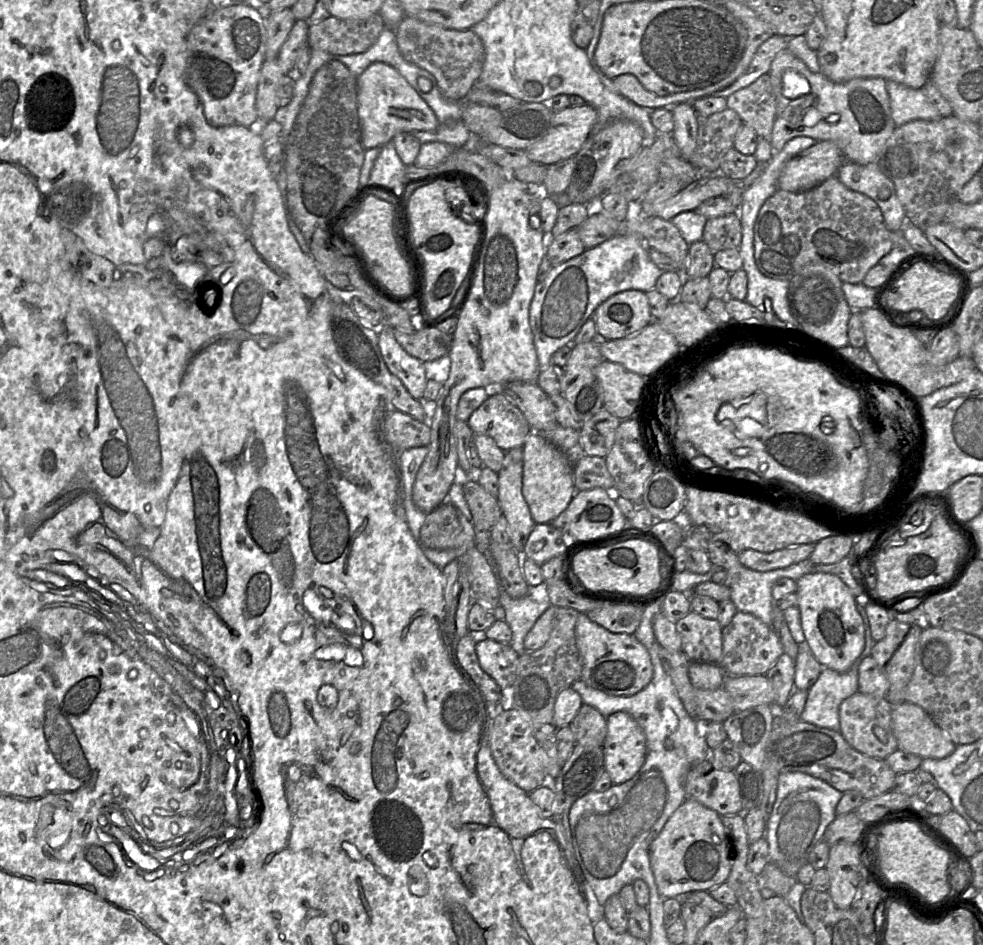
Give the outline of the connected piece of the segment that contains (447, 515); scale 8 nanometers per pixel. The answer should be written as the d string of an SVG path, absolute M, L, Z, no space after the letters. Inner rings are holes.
M445 502L427 513L420 529L420 541L435 550L458 548L462 545L462 527L453 504Z

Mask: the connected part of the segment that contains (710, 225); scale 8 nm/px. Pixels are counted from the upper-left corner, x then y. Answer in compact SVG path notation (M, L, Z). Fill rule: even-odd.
M739 213L709 218L703 230L702 239L714 253L739 249L742 241L742 228Z

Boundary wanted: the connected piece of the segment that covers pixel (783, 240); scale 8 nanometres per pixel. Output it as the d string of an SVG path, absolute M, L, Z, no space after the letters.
M835 174L804 192L777 189L764 202L754 224L754 259L764 276L776 280L790 281L808 265L823 265L843 283L857 284L895 246L890 232L877 203L870 197L847 188Z

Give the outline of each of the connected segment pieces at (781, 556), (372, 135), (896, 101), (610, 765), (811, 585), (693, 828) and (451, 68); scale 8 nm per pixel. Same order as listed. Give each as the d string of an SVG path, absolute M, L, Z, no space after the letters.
M816 543L800 544L769 553L746 549L738 553L740 563L751 570L767 572L808 559Z
M374 62L357 77L358 116L365 149L383 147L399 132L434 131L439 121L413 87L397 70L386 63Z
M887 81L891 115L899 127L913 120L936 121L942 116L929 102L924 89L913 89L893 81Z
M616 712L607 717L605 770L613 784L622 784L633 778L644 764L646 754L646 736L631 715Z
M809 573L797 581L798 608L805 639L822 667L848 671L865 647L865 628L849 587L836 575Z
M689 798L670 816L650 846L650 867L663 898L682 899L694 891L712 890L727 881L734 859L720 814Z
M404 16L395 28L397 46L409 62L430 72L437 81L441 94L449 100L465 100L477 82L485 59L485 48L480 37L472 30L447 29Z

